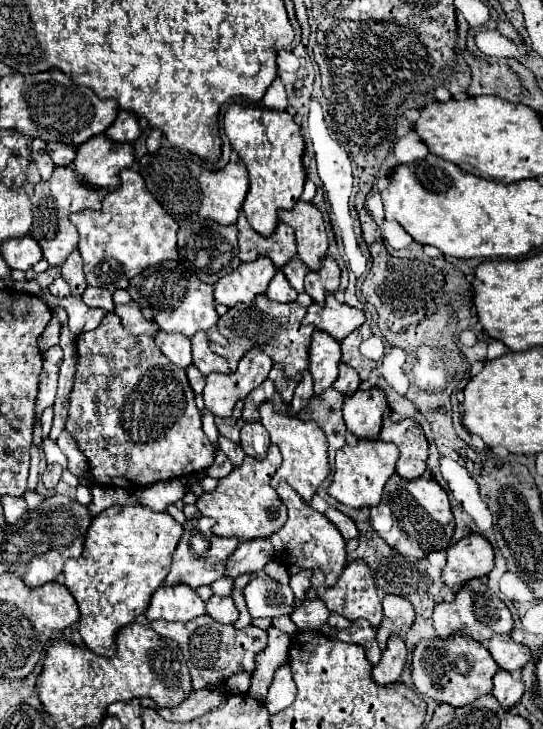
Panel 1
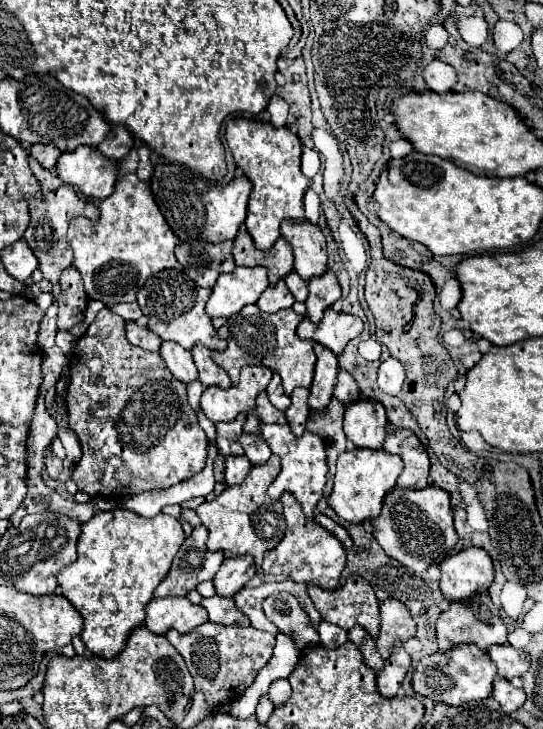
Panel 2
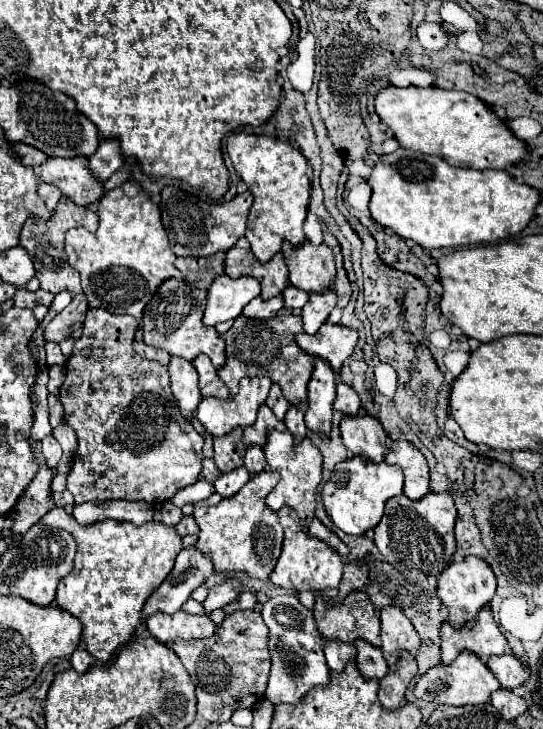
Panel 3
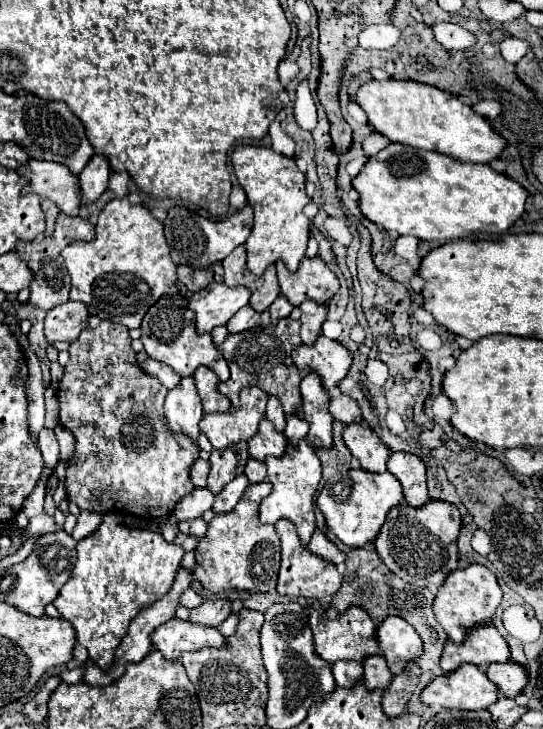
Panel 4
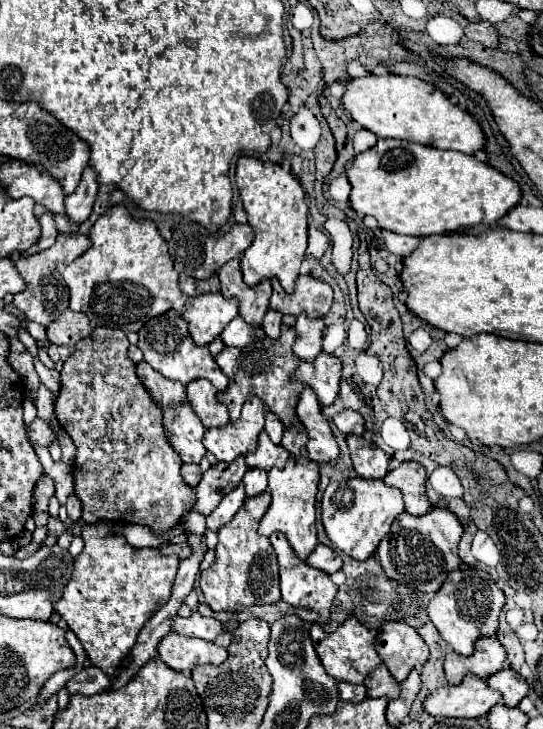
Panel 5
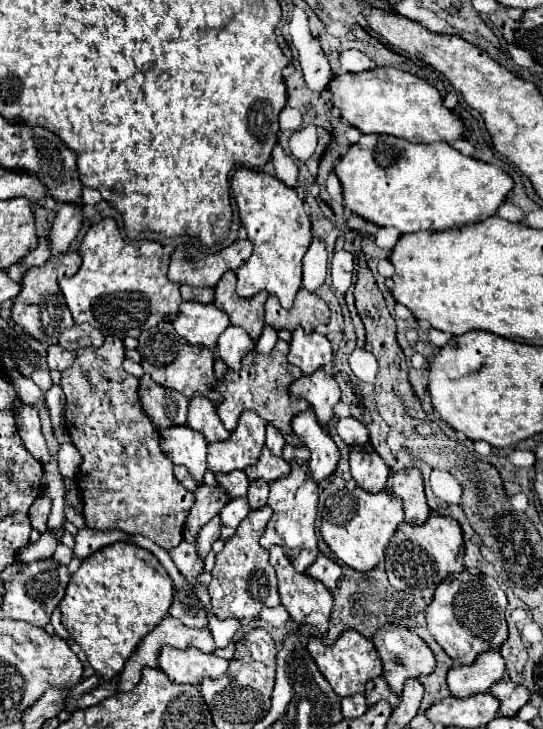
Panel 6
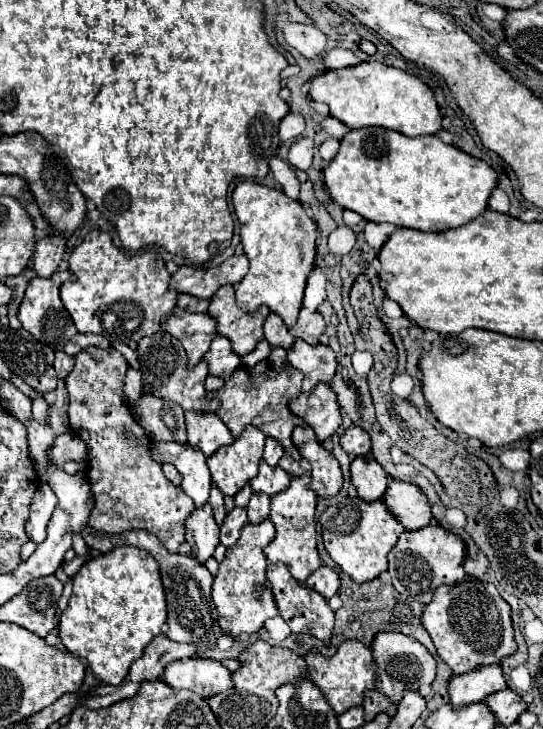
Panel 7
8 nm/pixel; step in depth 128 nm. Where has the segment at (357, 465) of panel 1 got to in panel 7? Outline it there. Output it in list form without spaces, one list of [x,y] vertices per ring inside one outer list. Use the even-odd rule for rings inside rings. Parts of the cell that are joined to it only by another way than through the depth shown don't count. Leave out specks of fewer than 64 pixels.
[[[342,498],[336,506],[328,506],[320,514],[322,542],[330,558],[356,582],[368,582],[388,568],[386,554],[396,544],[404,526],[392,516],[382,500],[364,502],[360,498]],[[360,514],[360,516],[358,516]],[[360,518],[360,520],[358,520]]]

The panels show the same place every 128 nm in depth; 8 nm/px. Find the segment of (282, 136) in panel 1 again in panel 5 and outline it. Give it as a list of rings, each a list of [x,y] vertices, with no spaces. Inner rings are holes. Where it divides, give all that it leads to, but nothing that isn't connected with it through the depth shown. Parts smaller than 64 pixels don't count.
[[[240,156],[236,166],[236,184],[240,188],[240,198],[248,214],[248,222],[254,228],[254,242],[240,260],[244,282],[254,286],[264,278],[276,276],[282,288],[292,292],[300,274],[300,264],[306,256],[308,242],[308,204],[300,182],[280,164],[254,156]]]

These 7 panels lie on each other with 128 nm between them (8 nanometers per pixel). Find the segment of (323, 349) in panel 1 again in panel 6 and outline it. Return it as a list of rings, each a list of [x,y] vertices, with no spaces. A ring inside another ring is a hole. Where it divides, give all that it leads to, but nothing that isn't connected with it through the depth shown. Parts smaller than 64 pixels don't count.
[[[312,408],[296,414],[292,418],[294,434],[310,448],[310,472],[316,482],[328,478],[340,460],[338,446],[330,438],[330,434],[318,424]]]

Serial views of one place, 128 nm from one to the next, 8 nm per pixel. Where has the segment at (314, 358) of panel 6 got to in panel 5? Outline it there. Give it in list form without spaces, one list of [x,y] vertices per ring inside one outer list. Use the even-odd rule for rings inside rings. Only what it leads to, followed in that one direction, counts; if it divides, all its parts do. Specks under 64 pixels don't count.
[[[300,314],[296,320],[296,342],[294,352],[302,360],[314,360],[322,352],[322,330],[324,320],[308,320],[308,316]]]

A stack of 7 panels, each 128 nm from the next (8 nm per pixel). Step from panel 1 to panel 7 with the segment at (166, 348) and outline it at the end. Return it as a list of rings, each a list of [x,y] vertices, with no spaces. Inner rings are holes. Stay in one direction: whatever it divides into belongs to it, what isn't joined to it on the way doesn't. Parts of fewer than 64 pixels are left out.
[[[154,442],[152,444],[152,458],[160,464],[174,464],[178,472],[182,474],[180,488],[194,500],[194,504],[200,508],[208,502],[212,480],[210,470],[206,466],[206,458],[196,452],[196,448],[190,448],[190,444],[180,442]]]

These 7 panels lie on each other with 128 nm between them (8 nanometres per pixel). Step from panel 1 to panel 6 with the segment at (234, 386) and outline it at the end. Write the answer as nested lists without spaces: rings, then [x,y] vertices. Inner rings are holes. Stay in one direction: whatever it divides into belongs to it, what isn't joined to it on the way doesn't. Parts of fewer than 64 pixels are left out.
[[[242,412],[228,440],[208,444],[208,470],[232,472],[256,464],[264,446],[264,426],[256,412]]]

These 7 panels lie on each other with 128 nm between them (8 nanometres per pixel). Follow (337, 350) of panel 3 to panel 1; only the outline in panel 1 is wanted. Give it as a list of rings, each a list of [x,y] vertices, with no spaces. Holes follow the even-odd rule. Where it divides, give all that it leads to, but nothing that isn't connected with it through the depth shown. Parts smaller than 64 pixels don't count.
[[[328,296],[326,304],[312,302],[304,316],[304,324],[314,324],[318,330],[328,332],[336,340],[344,340],[352,330],[364,324],[364,312]]]

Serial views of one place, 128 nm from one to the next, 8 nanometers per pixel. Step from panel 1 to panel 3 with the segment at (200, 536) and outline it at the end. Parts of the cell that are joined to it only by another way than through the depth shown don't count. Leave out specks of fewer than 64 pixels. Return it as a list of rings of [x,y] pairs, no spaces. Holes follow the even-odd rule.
[[[196,544],[190,548],[184,548],[178,554],[176,564],[168,574],[168,578],[146,600],[142,618],[146,620],[154,612],[166,612],[166,614],[178,612],[182,604],[190,598],[194,588],[204,584],[212,574],[214,574],[212,560],[208,560],[208,556],[204,556],[204,552],[196,548]]]

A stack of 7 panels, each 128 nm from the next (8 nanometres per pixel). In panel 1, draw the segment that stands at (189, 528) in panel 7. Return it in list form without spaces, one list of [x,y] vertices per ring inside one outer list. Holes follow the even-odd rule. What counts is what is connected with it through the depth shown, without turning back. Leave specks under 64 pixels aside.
[[[236,404],[232,416],[228,420],[224,418],[216,418],[216,426],[218,426],[218,432],[234,442],[238,442],[238,436],[240,436],[240,428],[244,424],[244,418],[242,418],[242,404]]]

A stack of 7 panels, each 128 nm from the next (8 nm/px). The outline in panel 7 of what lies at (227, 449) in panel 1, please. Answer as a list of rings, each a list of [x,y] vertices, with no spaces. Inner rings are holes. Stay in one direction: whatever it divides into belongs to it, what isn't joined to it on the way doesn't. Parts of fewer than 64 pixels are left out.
[[[234,508],[228,512],[222,528],[220,528],[220,542],[228,548],[228,546],[234,546],[238,536],[240,536],[240,530],[242,526],[248,522],[248,516],[246,516],[246,508]]]

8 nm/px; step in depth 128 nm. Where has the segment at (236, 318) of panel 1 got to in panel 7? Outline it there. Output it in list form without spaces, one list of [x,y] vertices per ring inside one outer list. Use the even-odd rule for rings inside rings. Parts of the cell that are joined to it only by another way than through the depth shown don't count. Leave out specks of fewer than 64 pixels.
[[[262,360],[254,368],[238,366],[232,378],[228,378],[220,390],[212,392],[210,398],[218,398],[222,402],[216,414],[228,426],[234,438],[240,436],[246,424],[254,424],[266,436],[276,438],[284,446],[286,454],[290,454],[294,460],[300,460],[300,452],[296,452],[296,446],[292,444],[292,430],[296,426],[304,426],[304,420],[300,420],[300,416],[296,416],[288,408],[288,400],[300,394],[300,384],[302,384],[302,374],[296,368],[286,366],[282,370],[274,370],[268,360]]]

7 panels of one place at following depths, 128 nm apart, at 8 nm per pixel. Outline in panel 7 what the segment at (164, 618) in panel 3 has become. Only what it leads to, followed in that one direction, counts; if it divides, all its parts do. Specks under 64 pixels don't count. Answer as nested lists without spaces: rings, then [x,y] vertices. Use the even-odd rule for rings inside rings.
[[[188,658],[176,660],[164,668],[164,682],[176,690],[192,690],[202,698],[222,692],[232,686],[232,676],[226,666],[208,658]]]

